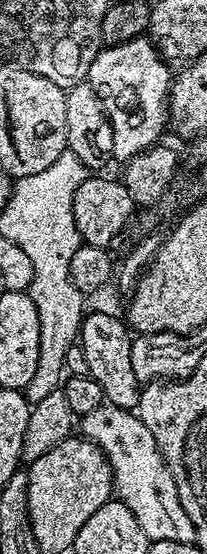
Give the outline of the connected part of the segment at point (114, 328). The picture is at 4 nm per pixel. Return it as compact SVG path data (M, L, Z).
M95 313L88 315L82 323L81 343L85 350L85 362L89 362L91 379L103 387L103 399L106 403L128 410L138 409L141 395L141 383L139 384L139 376L135 373L137 360L131 355L132 339L128 325L115 314Z

